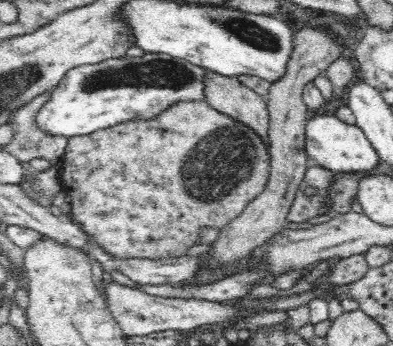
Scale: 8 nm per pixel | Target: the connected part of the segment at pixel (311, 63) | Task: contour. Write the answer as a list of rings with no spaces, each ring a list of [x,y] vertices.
[[[304,26],[294,32],[294,48],[291,54],[285,77],[270,85],[267,107],[269,110],[270,139],[270,176],[262,191],[254,200],[246,205],[242,214],[238,215],[229,225],[219,231],[218,238],[212,242],[198,262],[194,276],[186,282],[178,282],[176,287],[201,287],[211,285],[228,277],[227,274],[237,267],[244,259],[250,259],[255,248],[266,244],[274,235],[285,228],[290,207],[296,204],[299,186],[308,168],[308,152],[306,151],[306,125],[310,114],[303,99],[303,88],[314,82],[316,77],[324,74],[326,68],[342,57],[344,45],[337,35],[328,29]]]

